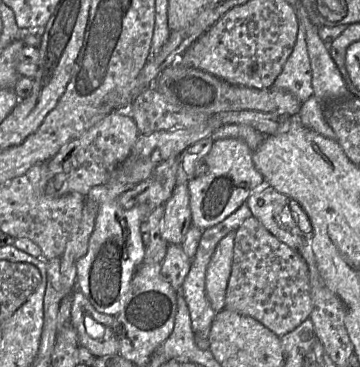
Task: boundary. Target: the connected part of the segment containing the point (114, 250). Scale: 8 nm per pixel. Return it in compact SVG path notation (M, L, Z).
M128 156L117 166L109 178L100 185L94 186L88 198L99 203L87 252L77 264L77 288L83 292L93 307L107 315L117 316L122 308L131 280L137 269L144 263L145 245L142 239L141 224L147 215L142 214L139 207L124 208L119 197L134 188L152 175L156 165L150 157Z

